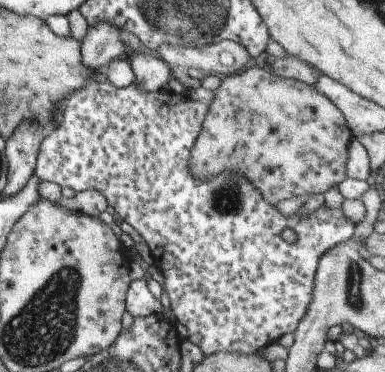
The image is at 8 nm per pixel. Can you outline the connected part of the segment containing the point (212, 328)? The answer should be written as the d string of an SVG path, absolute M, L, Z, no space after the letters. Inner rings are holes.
M91 78L85 86L68 94L64 100L64 113L59 126L50 129L39 145L34 173L43 181L51 181L61 188L67 186L76 193L87 189L97 190L113 208L115 218L127 222L131 228L142 237L148 246L151 258L161 272L164 280L163 286L169 297L169 309L175 316L175 325L185 327L186 336L190 342L198 346L205 355L212 355L219 351L229 351L239 354L255 353L276 342L283 334L294 332L299 321L304 317L309 306L314 289L314 276L319 257L331 247L339 243L351 242L355 223L350 221L340 210L321 205L308 218L299 220L297 214L283 217L274 206L265 202L265 199L243 178L235 173L221 173L205 181L197 181L188 173L188 158L195 138L200 131L200 126L205 118L213 93L200 86L196 89L186 89L181 93L170 93L165 90L153 93L144 93L134 82L129 86L117 88L109 81L100 78ZM289 228L295 235L295 242L287 243L281 238L281 232Z

